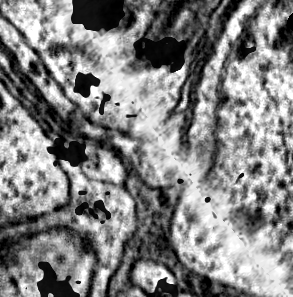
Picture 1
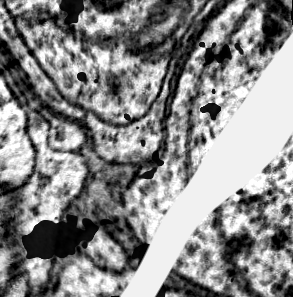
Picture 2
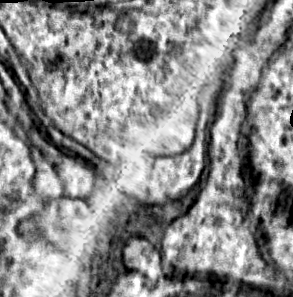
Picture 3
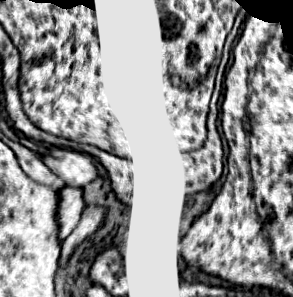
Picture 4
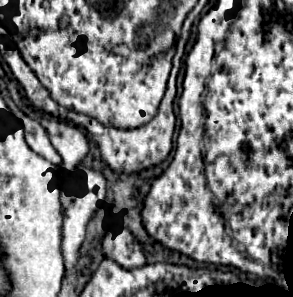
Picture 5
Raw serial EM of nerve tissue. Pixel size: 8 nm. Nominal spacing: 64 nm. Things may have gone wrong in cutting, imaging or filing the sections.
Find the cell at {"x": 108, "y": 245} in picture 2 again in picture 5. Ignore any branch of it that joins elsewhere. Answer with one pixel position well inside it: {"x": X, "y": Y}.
{"x": 119, "y": 244}

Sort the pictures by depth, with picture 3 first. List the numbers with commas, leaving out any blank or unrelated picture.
3, 4, 5, 2, 1

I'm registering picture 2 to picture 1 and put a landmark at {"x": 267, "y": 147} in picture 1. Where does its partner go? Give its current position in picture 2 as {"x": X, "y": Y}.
{"x": 278, "y": 178}

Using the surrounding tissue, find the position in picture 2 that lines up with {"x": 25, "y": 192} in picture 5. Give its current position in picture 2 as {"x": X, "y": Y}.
{"x": 1, "y": 170}

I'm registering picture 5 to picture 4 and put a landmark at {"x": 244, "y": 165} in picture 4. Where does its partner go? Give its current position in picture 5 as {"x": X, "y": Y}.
{"x": 197, "y": 144}

